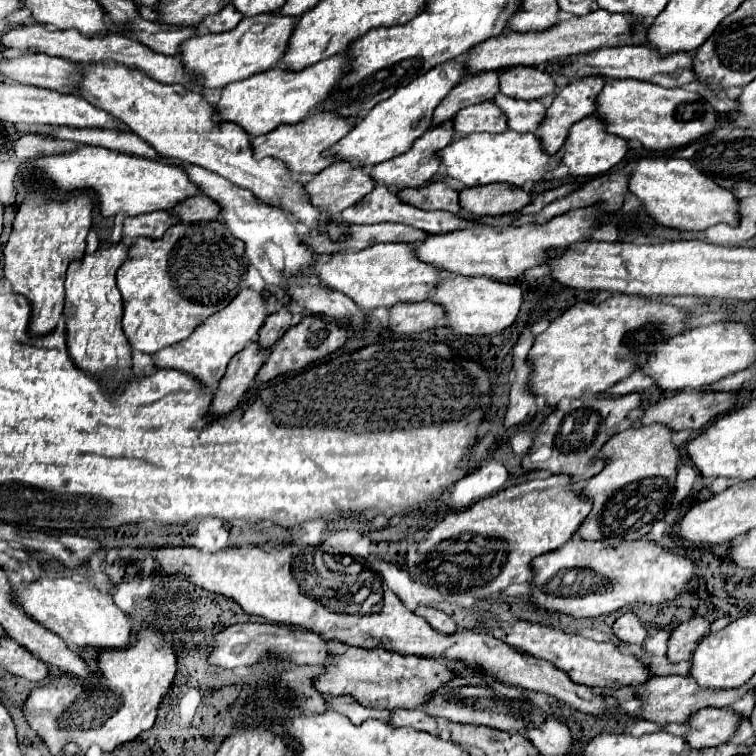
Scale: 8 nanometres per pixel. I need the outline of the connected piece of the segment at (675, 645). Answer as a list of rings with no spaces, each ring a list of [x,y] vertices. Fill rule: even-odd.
[[[693,616],[691,620],[679,624],[669,638],[669,650],[667,650],[669,662],[691,660],[693,650],[697,648],[701,638],[705,638],[709,632],[711,632],[711,618]]]

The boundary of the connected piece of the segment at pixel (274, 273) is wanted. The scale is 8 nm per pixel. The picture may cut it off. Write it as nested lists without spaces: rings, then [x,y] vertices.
[[[179,162],[179,164],[187,170],[189,178],[193,182],[197,182],[197,186],[203,190],[203,194],[213,198],[221,206],[219,220],[229,226],[229,230],[235,238],[241,238],[245,242],[245,254],[247,254],[249,262],[259,270],[259,274],[263,276],[263,280],[267,284],[281,286],[297,304],[301,304],[305,310],[311,310],[313,314],[327,314],[337,320],[347,318],[355,326],[355,330],[361,328],[361,324],[365,320],[365,312],[361,308],[357,308],[357,304],[349,296],[329,290],[327,286],[323,286],[319,282],[319,276],[313,272],[315,252],[305,242],[305,238],[297,234],[297,228],[287,214],[283,214],[281,210],[277,210],[273,206],[259,202],[249,190],[235,186],[233,182],[221,178],[215,172],[209,172],[201,166],[187,164],[187,162]]]

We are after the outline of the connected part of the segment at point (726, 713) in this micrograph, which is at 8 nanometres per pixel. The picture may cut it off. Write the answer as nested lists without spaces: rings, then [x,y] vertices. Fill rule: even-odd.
[[[709,706],[691,716],[691,732],[685,736],[685,740],[691,744],[691,748],[721,746],[737,734],[743,722],[745,716],[741,712]]]

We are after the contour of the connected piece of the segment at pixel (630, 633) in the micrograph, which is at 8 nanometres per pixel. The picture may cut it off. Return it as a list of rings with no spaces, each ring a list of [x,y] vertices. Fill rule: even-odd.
[[[625,612],[623,616],[619,616],[613,624],[613,632],[619,640],[637,646],[643,646],[643,640],[647,636],[645,626],[639,622],[639,618],[633,612]]]

